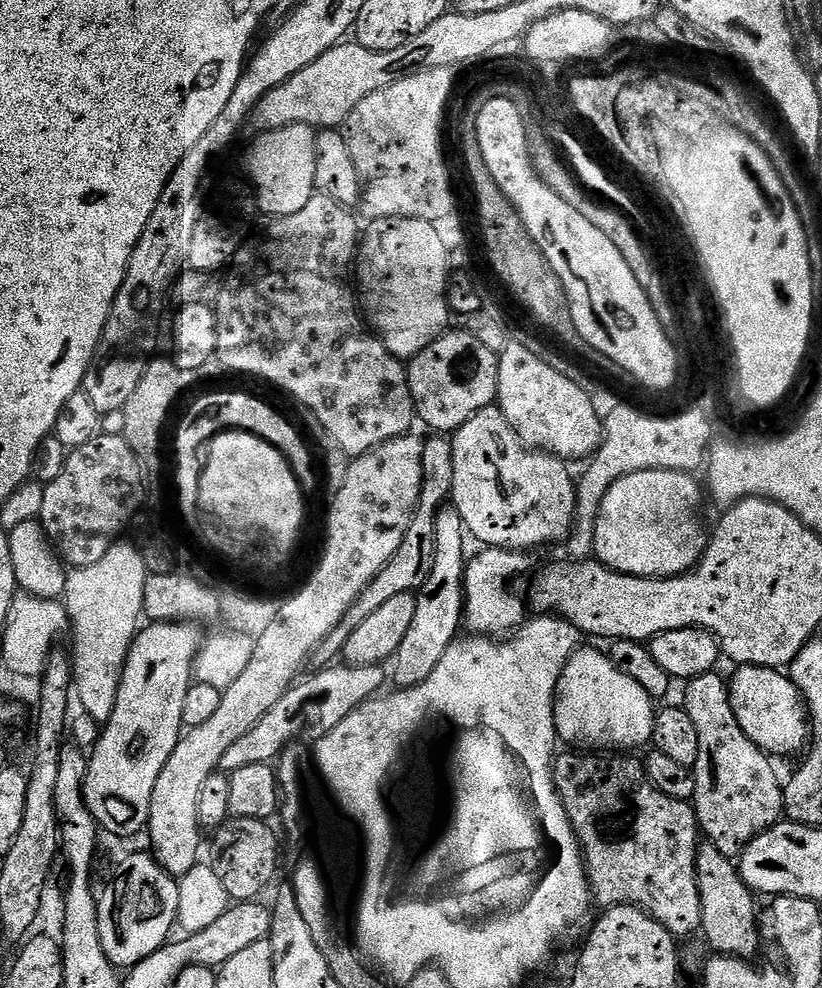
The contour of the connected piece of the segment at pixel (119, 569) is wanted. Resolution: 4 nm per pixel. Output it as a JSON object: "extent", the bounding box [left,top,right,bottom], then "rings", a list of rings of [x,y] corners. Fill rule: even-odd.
{"extent":[62,542,149,725],"rings":[[[117,542],[106,550],[106,554],[94,566],[72,568],[65,578],[65,590],[62,595],[63,611],[68,613],[70,621],[70,637],[72,648],[70,655],[74,665],[72,683],[74,685],[74,700],[80,703],[80,712],[89,716],[98,725],[105,725],[114,714],[114,706],[118,702],[118,690],[122,682],[124,664],[128,661],[128,652],[132,641],[142,627],[144,616],[144,599],[146,598],[146,582],[149,570],[135,543]]]}

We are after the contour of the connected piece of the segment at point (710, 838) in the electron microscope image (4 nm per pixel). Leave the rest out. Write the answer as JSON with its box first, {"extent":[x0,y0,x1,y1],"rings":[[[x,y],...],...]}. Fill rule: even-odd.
{"extent":[682,670,784,860],"rings":[[[713,670],[687,681],[683,685],[684,701],[682,701],[682,707],[686,714],[690,714],[690,719],[694,721],[694,727],[698,730],[698,762],[694,769],[696,774],[696,799],[694,801],[696,823],[700,825],[703,839],[707,843],[718,846],[719,852],[726,854],[726,858],[736,860],[746,850],[746,846],[750,846],[750,842],[754,842],[754,838],[758,838],[758,834],[762,834],[766,829],[781,823],[784,816],[784,789],[782,787],[782,780],[776,777],[776,768],[772,765],[775,763],[770,759],[768,753],[762,751],[753,740],[746,738],[742,726],[738,726],[738,718],[734,718],[734,706],[730,702],[730,694],[728,693],[729,681],[725,677],[723,680],[718,673],[719,671]]]}

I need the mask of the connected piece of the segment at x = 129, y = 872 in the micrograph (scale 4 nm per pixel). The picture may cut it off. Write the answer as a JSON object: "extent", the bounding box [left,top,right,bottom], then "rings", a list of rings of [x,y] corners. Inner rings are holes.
{"extent":[98,852,180,970],"rings":[[[145,852],[126,857],[112,885],[98,896],[98,934],[102,938],[102,950],[106,950],[106,958],[120,970],[133,968],[142,958],[150,958],[154,950],[169,943],[172,927],[177,927],[180,915],[177,877],[171,876],[156,861],[155,855]]]}

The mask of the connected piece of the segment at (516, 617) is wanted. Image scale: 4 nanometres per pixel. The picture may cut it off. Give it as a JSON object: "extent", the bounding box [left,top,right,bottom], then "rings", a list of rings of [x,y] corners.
{"extent":[464,547,533,638],"rings":[[[485,547],[473,560],[471,557],[467,561],[464,570],[464,624],[469,633],[504,638],[515,633],[524,623],[525,597],[512,589],[512,583],[519,576],[527,577],[533,571],[531,562],[524,556],[527,555],[520,550]]]}

